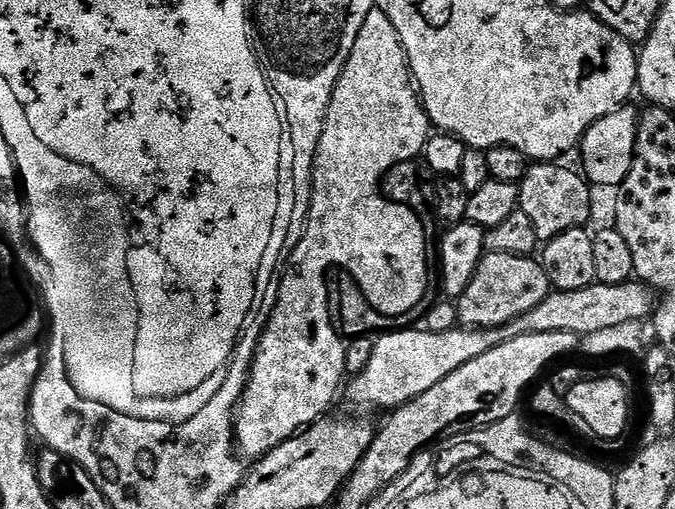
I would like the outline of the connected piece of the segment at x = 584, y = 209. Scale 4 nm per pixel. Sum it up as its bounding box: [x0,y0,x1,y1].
[519,162,593,242]

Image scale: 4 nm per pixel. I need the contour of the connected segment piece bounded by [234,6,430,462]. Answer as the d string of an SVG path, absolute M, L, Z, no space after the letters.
M372 7L370 14L366 14L366 22L362 22L362 30L358 30L358 38L354 42L354 50L350 50L350 58L334 86L334 94L330 98L328 113L324 119L324 129L320 145L316 151L316 160L312 164L312 199L308 210L308 219L305 222L304 233L300 241L293 249L290 263L283 269L283 276L280 279L280 291L277 294L276 304L269 315L268 323L265 324L263 332L259 333L258 340L260 345L256 348L256 357L253 355L250 360L248 370L248 381L244 387L244 392L240 395L240 402L236 406L234 413L234 444L241 457L255 462L260 457L274 450L282 442L286 442L315 424L317 420L325 415L324 412L336 400L336 391L341 391L342 385L346 380L344 367L346 366L346 354L344 353L346 344L342 339L330 318L328 309L328 278L326 273L329 269L343 270L349 272L352 281L355 282L364 295L364 299L370 302L370 306L381 316L394 316L403 318L407 312L412 312L424 300L424 295L428 292L428 236L424 233L424 224L419 219L417 213L411 212L406 206L393 204L387 200L381 192L381 184L384 175L396 164L407 164L415 161L423 153L424 144L430 135L430 121L428 115L424 113L424 106L420 102L417 89L408 66L408 55L404 53L402 42L398 38L398 30L394 30L394 22L386 18L382 9Z

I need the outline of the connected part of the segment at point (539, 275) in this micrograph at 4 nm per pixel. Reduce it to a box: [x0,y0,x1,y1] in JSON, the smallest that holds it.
[456,252,550,328]

